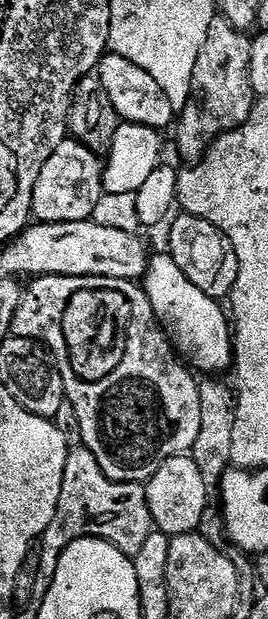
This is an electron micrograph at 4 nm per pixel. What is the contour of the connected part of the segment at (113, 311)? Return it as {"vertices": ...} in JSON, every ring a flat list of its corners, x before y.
{"vertices":[[85,290,73,294,62,316,62,330,69,345,70,364,80,380,104,380,121,364,131,316,129,296,117,290]]}

